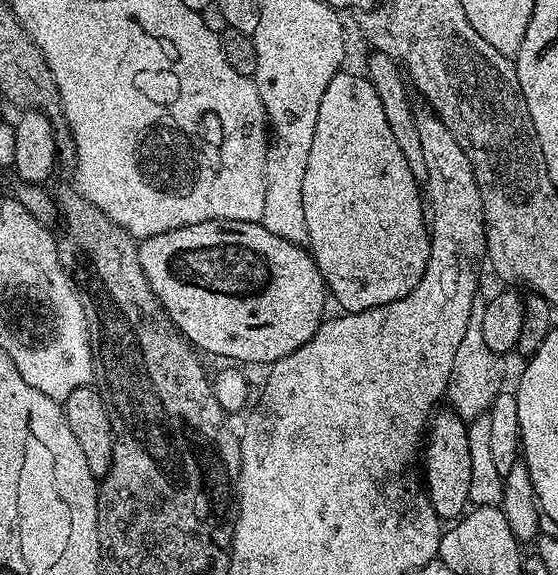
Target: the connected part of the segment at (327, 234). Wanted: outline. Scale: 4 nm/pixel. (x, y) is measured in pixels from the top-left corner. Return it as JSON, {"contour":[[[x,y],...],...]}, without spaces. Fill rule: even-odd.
{"contour":[[[343,69],[328,81],[328,89],[324,89],[324,97],[320,101],[320,113],[316,113],[316,133],[312,133],[312,150],[308,153],[308,169],[304,169],[304,222],[308,225],[306,243],[316,265],[326,283],[326,290],[339,303],[343,312],[364,311],[371,307],[383,307],[416,289],[416,285],[424,277],[424,269],[430,260],[430,228],[428,215],[424,210],[424,195],[420,190],[419,180],[412,177],[412,169],[408,169],[408,161],[404,161],[404,153],[400,153],[400,145],[396,145],[396,137],[392,137],[392,129],[388,129],[388,121],[384,121],[384,105],[380,105],[380,97],[376,97],[376,89],[370,84],[365,74],[353,75],[349,69]]]}

